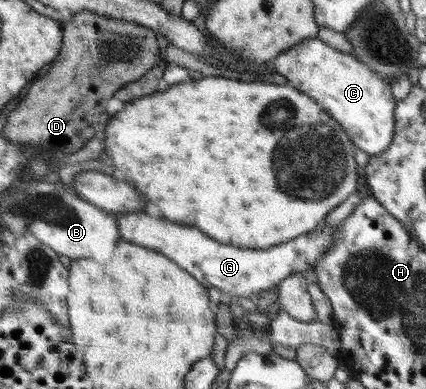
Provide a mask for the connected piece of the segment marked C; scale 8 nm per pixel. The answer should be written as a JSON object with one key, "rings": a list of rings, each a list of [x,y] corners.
{"rings":[[[317,36],[304,39],[286,49],[286,51],[276,55],[272,61],[275,70],[279,75],[286,77],[288,83],[305,95],[315,99],[351,138],[352,144],[360,151],[365,151],[369,156],[380,156],[384,153],[394,140],[396,130],[396,99],[392,95],[391,84],[388,79],[383,78],[379,73],[374,73],[368,66],[360,63],[356,57],[339,51],[322,41]]]}

